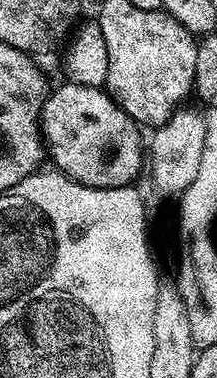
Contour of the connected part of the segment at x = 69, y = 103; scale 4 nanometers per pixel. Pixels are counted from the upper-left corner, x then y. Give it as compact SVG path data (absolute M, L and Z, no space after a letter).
M62 83L50 90L43 103L41 131L49 157L55 160L54 168L72 181L94 189L122 189L145 169L145 141L139 138L140 126L114 101L111 94L99 87L85 87Z

